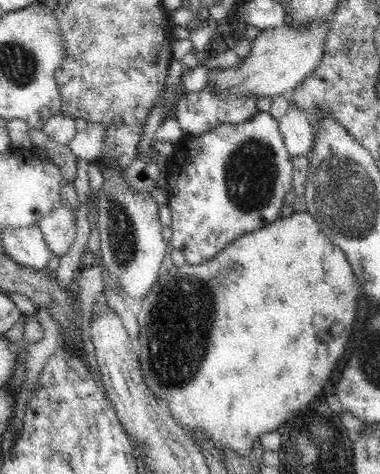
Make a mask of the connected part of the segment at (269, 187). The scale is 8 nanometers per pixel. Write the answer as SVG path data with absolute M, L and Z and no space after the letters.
M258 112L254 117L247 119L244 123L239 124L219 124L218 127L212 127L210 132L203 132L198 136L184 136L175 147L173 155L170 157L166 167L166 191L167 191L167 205L169 206L171 215L171 227L168 227L167 232L171 233L172 245L179 249L185 261L191 266L197 266L201 263L212 259L217 253L220 253L224 247L228 246L234 240L250 233L252 230L257 230L269 223L272 223L280 216L280 208L284 205L284 197L286 193L293 191L293 173L294 166L292 158L289 156L289 151L284 144L282 135L279 131L279 120L274 119L270 112Z

